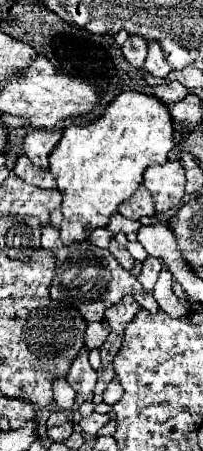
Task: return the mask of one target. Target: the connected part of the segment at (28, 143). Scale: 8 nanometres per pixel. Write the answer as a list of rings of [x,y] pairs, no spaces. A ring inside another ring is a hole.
[[[29,130],[27,136],[23,138],[23,152],[29,156],[29,160],[39,166],[47,168],[49,166],[49,154],[55,148],[55,144],[61,138],[61,130]]]

